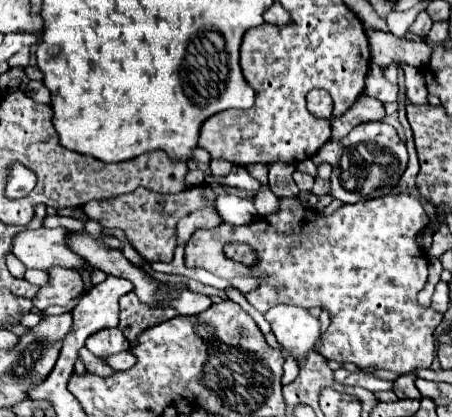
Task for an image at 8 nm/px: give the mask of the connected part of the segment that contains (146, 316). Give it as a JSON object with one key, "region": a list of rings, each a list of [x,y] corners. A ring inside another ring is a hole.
{"region":[[[133,291],[121,297],[121,317],[119,317],[119,329],[123,331],[123,335],[127,337],[127,341],[131,345],[135,345],[137,335],[157,323],[163,323],[167,319],[177,317],[179,313],[175,313],[175,309],[159,309],[159,307],[151,307],[147,303],[143,303]]]}

